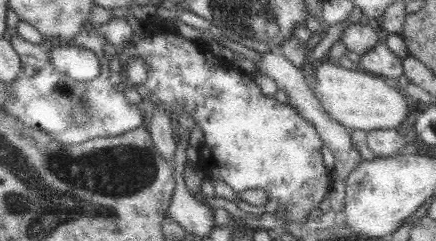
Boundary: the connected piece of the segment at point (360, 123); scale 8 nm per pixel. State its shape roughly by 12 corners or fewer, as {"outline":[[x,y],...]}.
{"outline":[[328,58],[310,91],[349,132],[399,130],[410,100]]}

